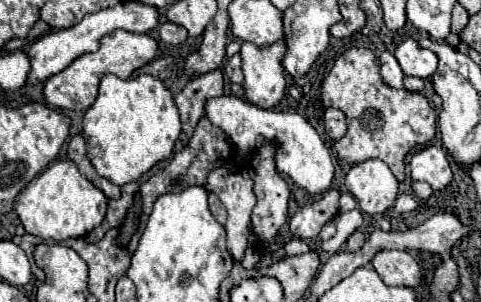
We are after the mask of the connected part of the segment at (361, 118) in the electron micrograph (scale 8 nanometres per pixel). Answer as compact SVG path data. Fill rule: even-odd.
M351 47L335 61L321 85L321 101L325 107L337 107L347 115L349 129L345 137L335 143L339 159L355 165L377 157L389 165L399 181L405 179L407 153L427 145L435 137L437 115L425 95L385 85L373 51L363 47Z

